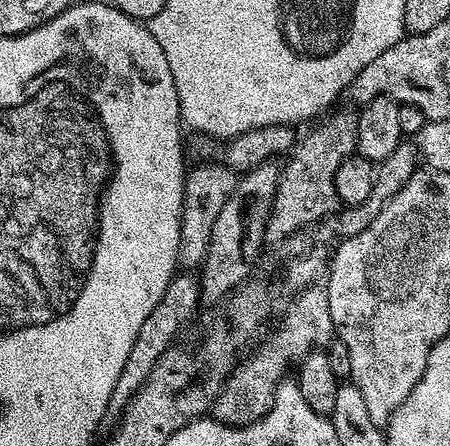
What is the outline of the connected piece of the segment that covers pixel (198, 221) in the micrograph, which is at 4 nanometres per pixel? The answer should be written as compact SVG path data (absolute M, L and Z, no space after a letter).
M219 160L208 161L205 165L196 165L187 170L184 179L184 202L180 216L180 234L178 235L177 262L185 270L192 271L203 265L206 247L210 247L210 234L214 232L214 223L218 220L226 199L234 195L238 180L237 170Z

